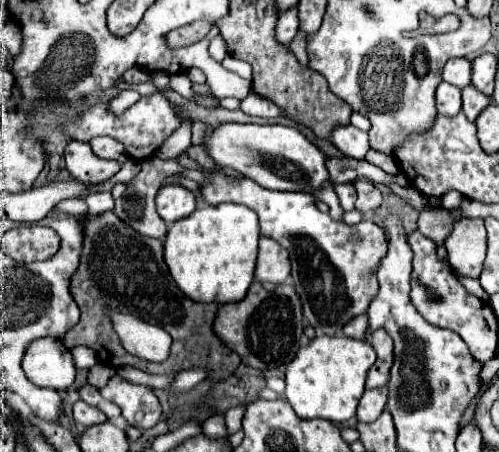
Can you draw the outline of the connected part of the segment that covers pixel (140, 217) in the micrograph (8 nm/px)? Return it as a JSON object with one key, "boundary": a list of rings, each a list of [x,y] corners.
{"boundary":[[[149,157],[149,159],[143,161],[143,169],[139,171],[139,175],[133,181],[127,183],[125,195],[115,201],[113,213],[117,213],[117,217],[121,217],[121,221],[125,221],[125,225],[133,227],[137,233],[141,233],[145,237],[155,237],[155,239],[161,239],[163,241],[165,235],[167,235],[167,225],[165,225],[165,221],[155,211],[155,195],[163,187],[165,177],[169,177],[173,173],[179,173],[179,171],[183,171],[185,177],[196,181],[200,185],[207,183],[206,175],[199,170],[181,167],[175,161],[163,161],[159,157]]]}

